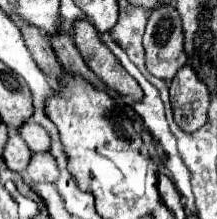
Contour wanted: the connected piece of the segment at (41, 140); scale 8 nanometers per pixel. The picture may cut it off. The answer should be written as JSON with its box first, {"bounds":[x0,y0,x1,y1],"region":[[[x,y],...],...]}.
{"bounds":[19,119,49,151],"region":[[[33,119],[25,121],[19,127],[19,135],[23,137],[23,141],[29,145],[31,151],[47,151],[49,149],[49,135],[45,133],[45,129],[41,125],[37,125]]]}

